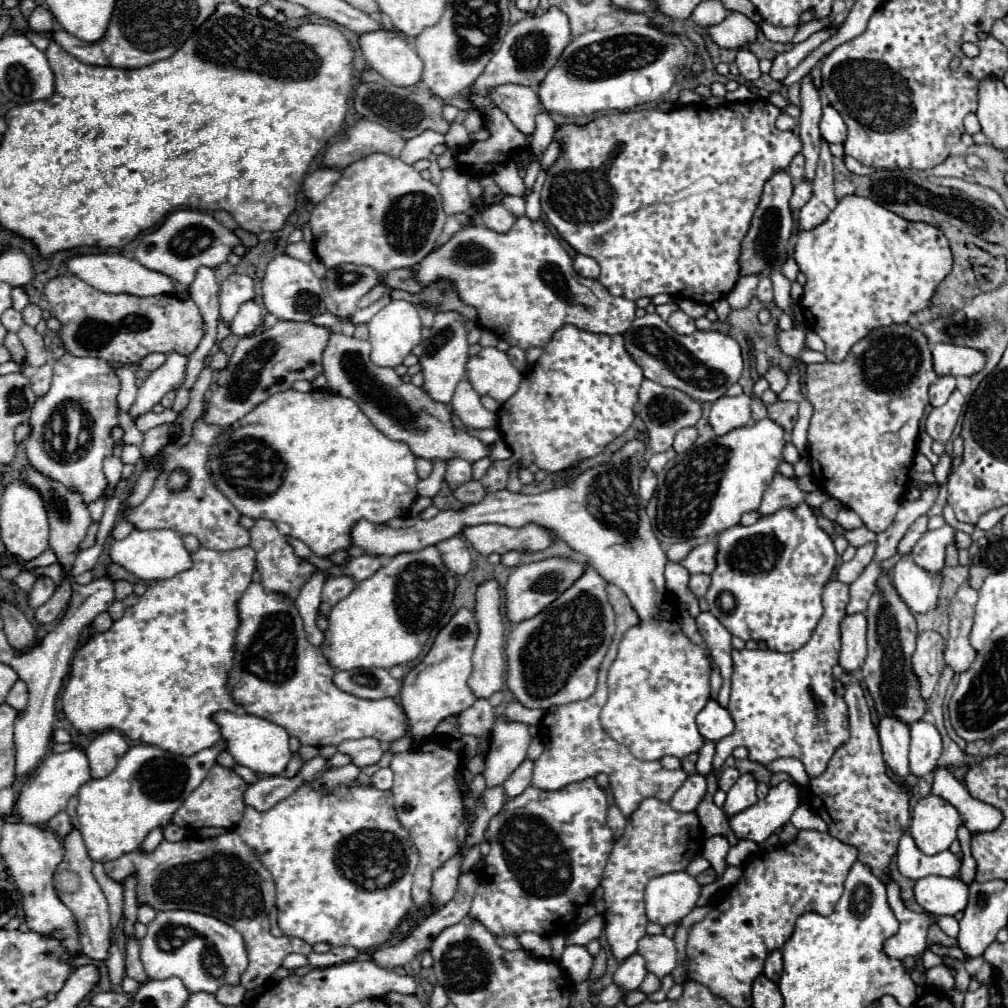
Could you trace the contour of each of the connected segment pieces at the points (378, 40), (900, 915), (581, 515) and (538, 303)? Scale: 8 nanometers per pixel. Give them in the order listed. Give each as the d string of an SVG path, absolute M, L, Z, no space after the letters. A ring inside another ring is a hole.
M391 31L365 33L359 39L363 57L381 77L397 87L411 87L421 81L423 63L415 47Z
M893 879L887 881L887 897L895 917L899 919L899 931L883 943L885 955L895 959L919 957L923 953L925 935L931 923L939 923L947 935L957 935L959 923L955 917L933 917L927 913L913 913L907 907L903 907L899 885Z
M633 439L613 453L611 461L587 469L565 487L561 485L539 495L521 495L503 489L485 495L481 503L439 511L437 517L427 521L413 515L397 517L383 525L361 519L353 527L351 537L353 545L365 549L369 555L393 557L397 553L437 545L439 541L459 535L465 527L483 523L521 527L531 521L551 529L575 553L583 555L607 583L623 589L639 615L639 625L623 635L617 659L609 667L609 699L601 709L603 729L617 743L629 747L637 759L659 761L665 755L683 759L689 753L699 751L703 745L695 717L709 701L713 657L707 649L689 641L675 619L665 619L659 613L657 605L669 595L663 575L667 555L653 533L645 505L639 497L639 477L645 469L645 453L645 443Z
M519 217L509 233L495 233L485 227L463 227L455 233L441 249L431 251L417 269L417 283L423 287L433 279L449 279L455 283L459 297L473 305L479 311L479 323L493 331L497 337L507 341L509 345L529 349L529 347L545 347L553 333L571 323L579 329L617 335L625 333L635 319L635 301L627 301L623 297L611 295L597 279L579 277L573 269L573 261L559 243L557 237L541 221L531 221L527 217Z

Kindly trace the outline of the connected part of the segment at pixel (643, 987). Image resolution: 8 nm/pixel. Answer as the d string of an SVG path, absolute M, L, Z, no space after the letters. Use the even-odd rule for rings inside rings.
M647 973L647 977L639 985L639 991L643 991L645 995L649 995L649 993L655 993L659 987L661 987L661 981L653 973Z

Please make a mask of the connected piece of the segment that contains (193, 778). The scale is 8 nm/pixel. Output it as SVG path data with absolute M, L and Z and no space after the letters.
M221 739L219 743L215 743L209 749L203 749L199 753L195 753L193 757L183 757L183 755L173 755L169 751L163 751L159 747L153 745L133 745L117 763L115 771L109 773L103 779L91 779L85 785L79 787L79 805L77 805L77 819L81 825L81 835L83 841L87 841L87 851L89 857L93 861L113 861L119 859L121 855L135 851L143 839L147 837L147 833L155 827L165 827L173 813L179 809L179 805L185 801L185 797L197 789L201 785L201 781L205 779L207 771L213 767L213 763L217 761L217 755L221 751L227 749L227 743Z

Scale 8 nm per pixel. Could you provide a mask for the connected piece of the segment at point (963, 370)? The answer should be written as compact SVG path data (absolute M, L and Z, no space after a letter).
M937 343L933 347L933 367L937 375L975 375L985 367L985 353L973 347Z

